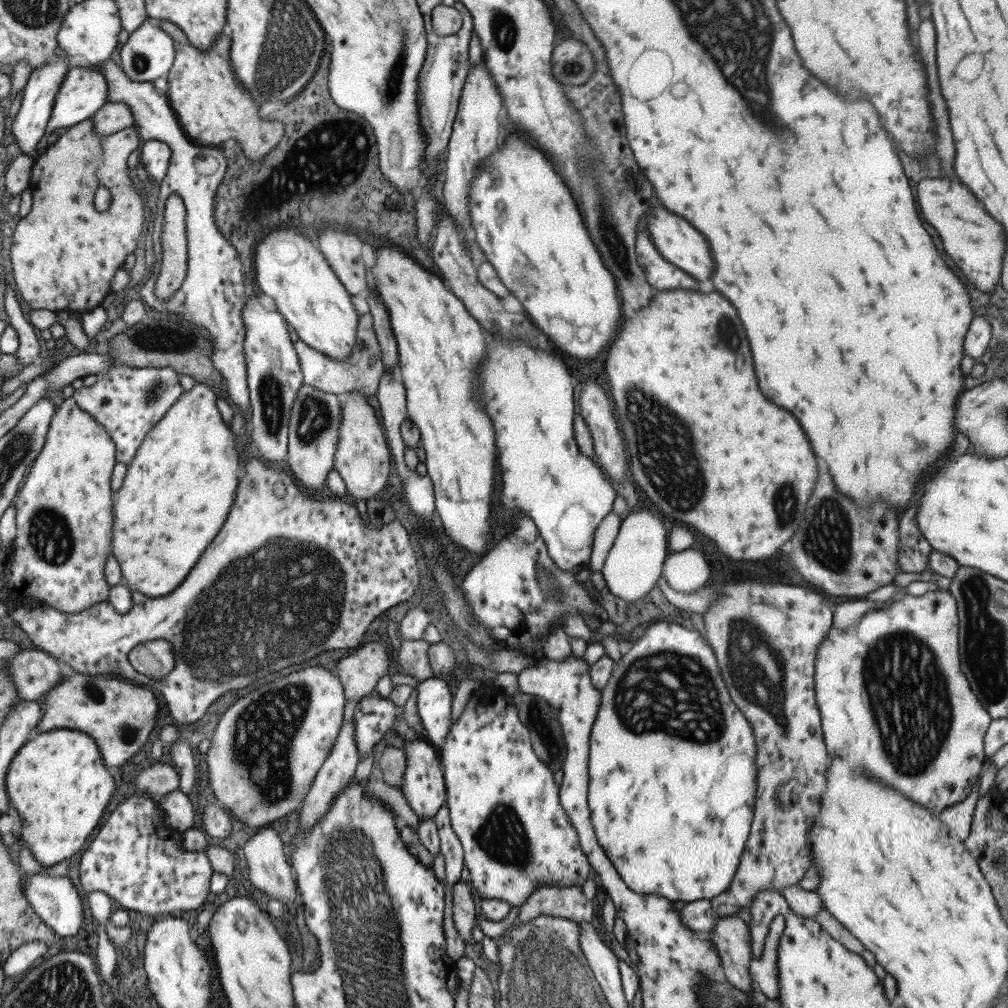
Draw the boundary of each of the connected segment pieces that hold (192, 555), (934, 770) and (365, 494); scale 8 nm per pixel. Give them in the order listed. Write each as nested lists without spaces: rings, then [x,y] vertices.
[[[198,383],[190,389],[190,391],[182,391],[181,397],[172,405],[172,408],[164,415],[162,420],[156,423],[150,432],[144,437],[134,458],[127,464],[127,470],[120,489],[115,492],[113,498],[113,525],[112,525],[112,540],[110,554],[119,562],[119,567],[123,572],[123,584],[130,590],[137,590],[147,597],[156,598],[170,594],[179,584],[184,582],[184,578],[188,576],[188,572],[194,568],[194,564],[198,562],[198,558],[202,556],[202,552],[208,548],[208,544],[214,540],[216,532],[222,528],[226,514],[233,506],[236,489],[238,488],[239,476],[241,472],[242,458],[239,442],[235,435],[230,430],[228,424],[222,419],[218,407],[216,407],[217,395],[212,386],[204,383]]]
[[[927,591],[922,596],[903,595],[885,609],[874,608],[869,615],[860,620],[859,626],[852,625],[847,629],[839,629],[834,624],[830,627],[827,637],[820,644],[816,654],[816,672],[814,672],[815,697],[821,715],[821,727],[830,761],[837,759],[839,754],[848,746],[848,764],[852,774],[862,774],[878,780],[890,788],[904,793],[910,800],[924,805],[934,814],[940,814],[945,808],[962,802],[979,782],[982,764],[987,757],[984,741],[989,724],[992,721],[988,711],[981,705],[980,699],[972,692],[967,677],[964,676],[959,662],[959,616],[956,599],[949,591]]]
[[[358,391],[342,397],[335,470],[344,480],[348,493],[360,500],[374,498],[390,481],[390,449],[379,415],[375,406]]]

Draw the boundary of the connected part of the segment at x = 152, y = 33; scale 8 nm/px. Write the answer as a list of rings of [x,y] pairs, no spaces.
[[[149,18],[120,48],[122,68],[132,82],[150,82],[168,74],[175,59],[172,37]]]

